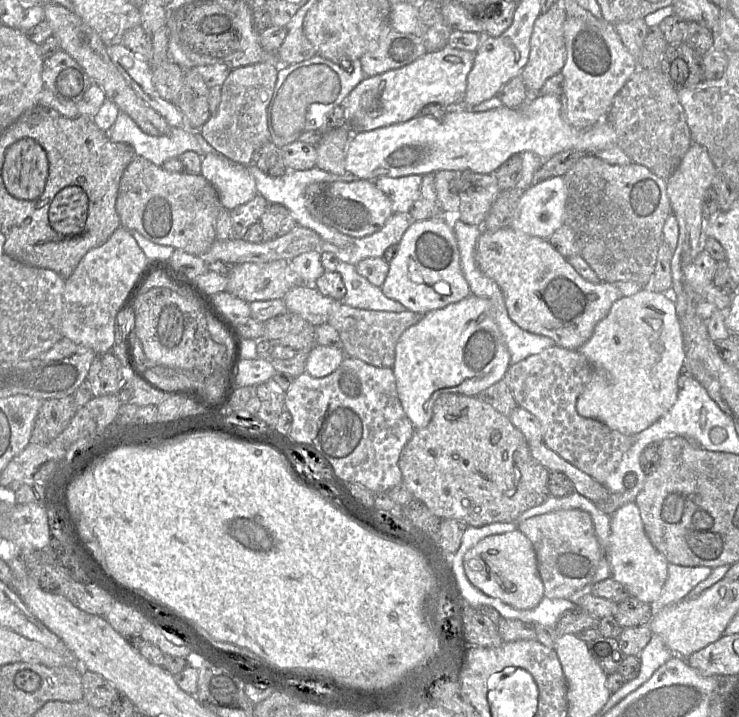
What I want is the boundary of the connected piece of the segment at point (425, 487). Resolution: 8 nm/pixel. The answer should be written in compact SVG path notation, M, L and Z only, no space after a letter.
M455 393L440 394L433 404L432 418L428 425L414 429L410 440L403 447L398 465L402 482L439 519L456 519L467 526L482 527L497 522L516 522L526 510L541 504L550 494L550 471L536 461L528 443L510 421L477 397Z

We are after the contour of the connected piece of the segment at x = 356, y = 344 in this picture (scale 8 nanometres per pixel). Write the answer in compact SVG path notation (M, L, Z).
M338 302L329 315L327 324L339 334L341 349L346 356L359 359L369 365L392 368L395 361L395 346L401 334L418 323L423 315L410 312L384 312L353 308Z

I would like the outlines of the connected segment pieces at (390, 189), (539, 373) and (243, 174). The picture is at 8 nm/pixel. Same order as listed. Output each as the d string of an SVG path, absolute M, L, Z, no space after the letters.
M410 175L398 178L382 177L374 184L390 200L393 214L409 214L419 196L422 176Z
M554 345L518 363L510 364L502 380L508 386L517 406L538 419L542 442L561 458L604 484L630 448L633 438L577 413L577 398L590 381L593 370L591 363L577 350Z
M216 152L202 156L200 174L215 188L222 207L228 211L257 195L255 180L247 166Z

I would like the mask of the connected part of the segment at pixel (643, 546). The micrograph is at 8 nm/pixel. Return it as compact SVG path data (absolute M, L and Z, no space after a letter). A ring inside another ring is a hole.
M634 502L622 505L610 516L609 555L611 577L624 585L630 596L648 604L658 599L668 576L668 561L651 544Z

